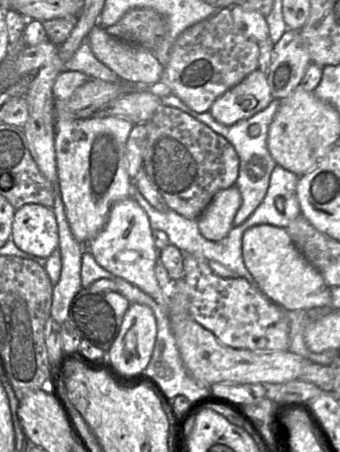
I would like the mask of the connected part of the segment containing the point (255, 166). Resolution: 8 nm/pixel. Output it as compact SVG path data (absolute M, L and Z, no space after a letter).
M174 94L162 97L161 103L163 106L174 107L191 115L233 145L240 158L240 169L235 186L239 189L242 196L242 203L234 217L233 225L238 226L242 224L252 215L263 201L268 190L271 173L277 165L268 149L267 139L269 127L280 107L280 100L274 99L265 109L254 116L241 120L230 126L217 122L211 115L210 111L204 113L193 111Z

